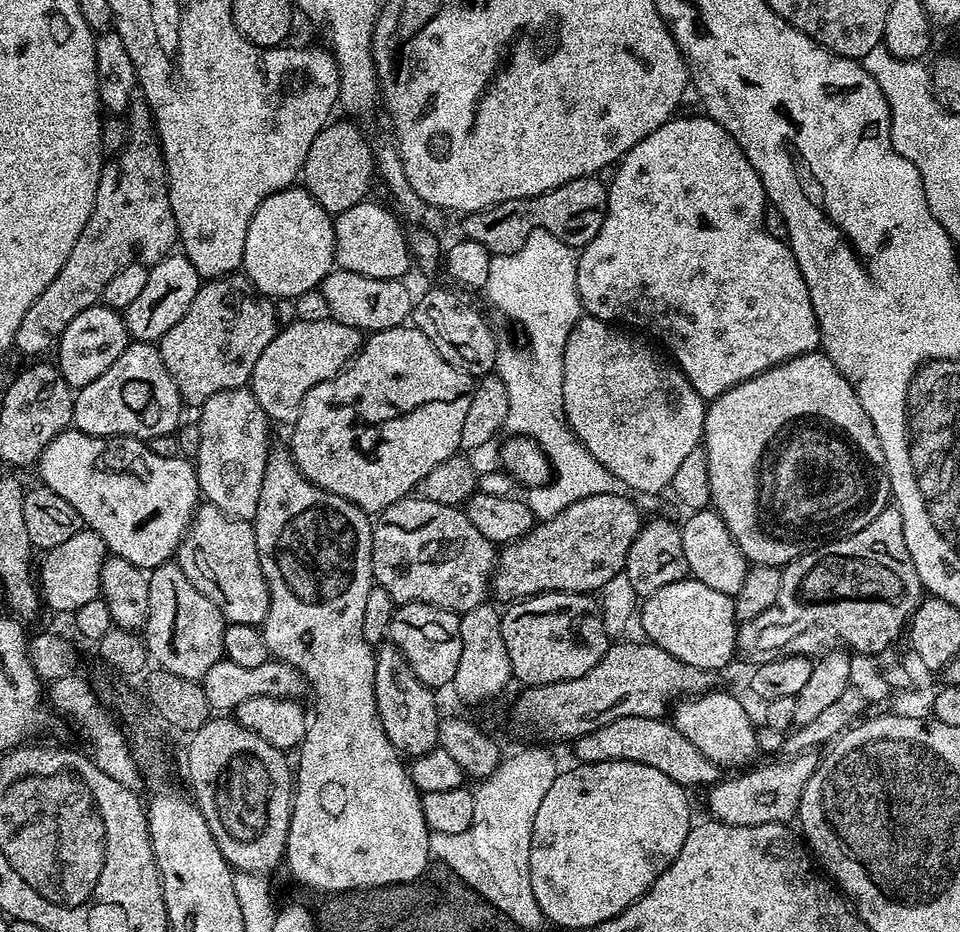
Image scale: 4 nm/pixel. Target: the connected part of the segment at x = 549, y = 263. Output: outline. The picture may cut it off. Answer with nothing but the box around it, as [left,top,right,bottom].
[482,228,629,521]

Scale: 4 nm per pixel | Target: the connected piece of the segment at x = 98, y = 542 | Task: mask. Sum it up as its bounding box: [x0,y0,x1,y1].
[38,530,109,614]

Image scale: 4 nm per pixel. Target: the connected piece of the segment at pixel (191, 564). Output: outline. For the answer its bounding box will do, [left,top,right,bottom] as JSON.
[174,503,270,625]

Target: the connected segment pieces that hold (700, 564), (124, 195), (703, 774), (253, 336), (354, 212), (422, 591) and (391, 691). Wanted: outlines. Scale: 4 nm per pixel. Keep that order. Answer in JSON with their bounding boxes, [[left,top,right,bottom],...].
[[679,510,749,597],[14,102,177,358],[574,718,722,790],[158,276,277,410],[335,199,414,280],[372,494,497,614],[374,642,442,758]]

